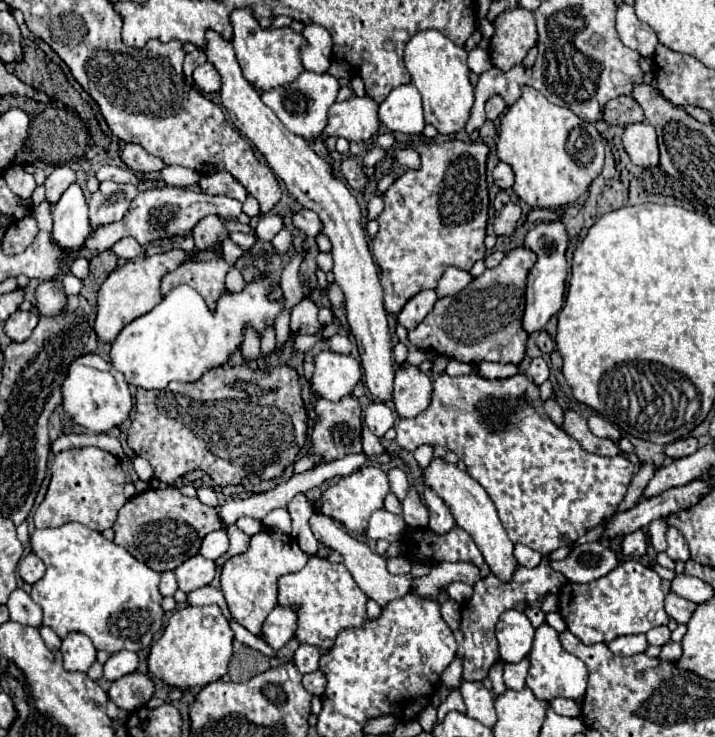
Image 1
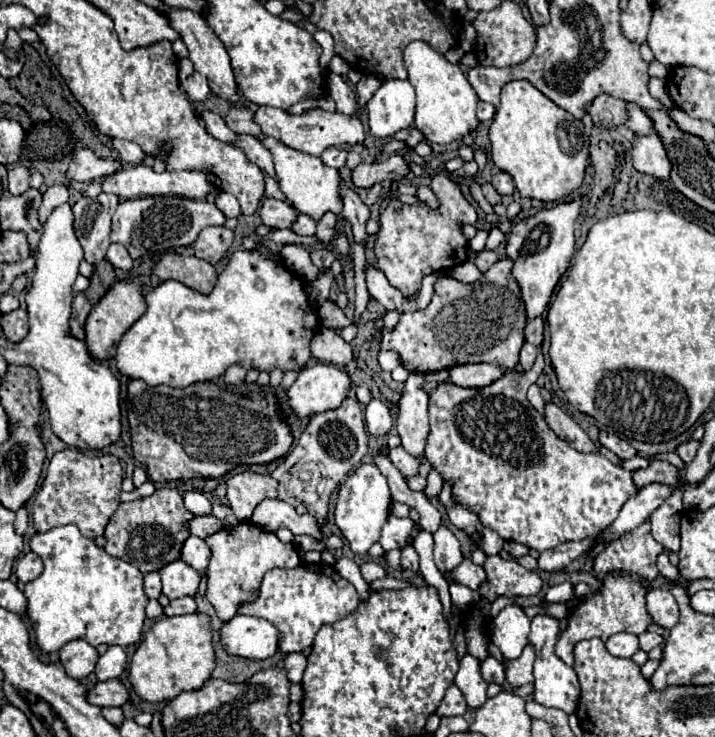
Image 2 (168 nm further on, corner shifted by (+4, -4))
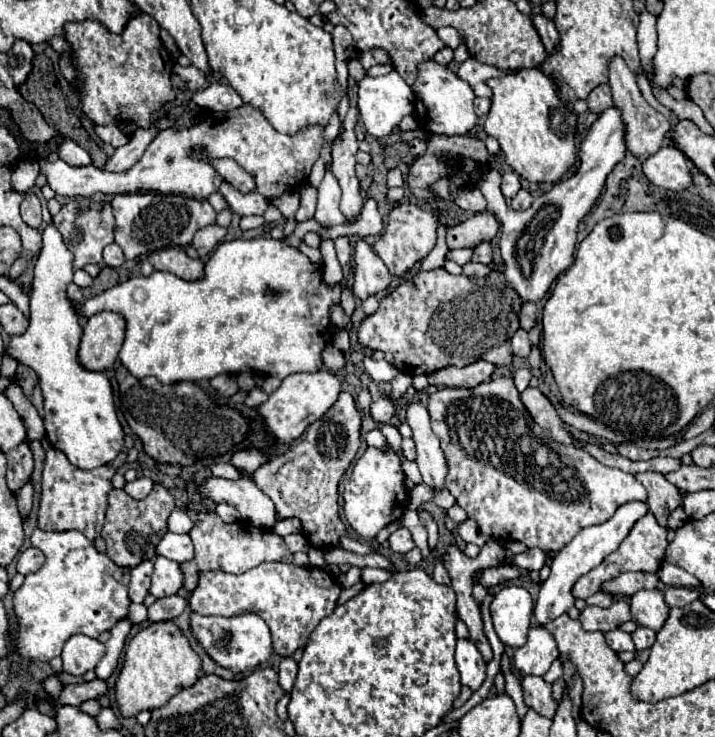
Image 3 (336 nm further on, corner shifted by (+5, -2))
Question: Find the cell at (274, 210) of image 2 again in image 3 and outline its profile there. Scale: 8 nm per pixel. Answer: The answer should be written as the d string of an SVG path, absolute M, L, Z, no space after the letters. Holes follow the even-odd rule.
M222 182L220 186L220 194L224 196L226 204L230 206L232 212L240 214L240 216L248 216L248 214L264 214L264 210L268 208L268 200L264 196L260 196L258 192L240 192L236 190L232 184Z

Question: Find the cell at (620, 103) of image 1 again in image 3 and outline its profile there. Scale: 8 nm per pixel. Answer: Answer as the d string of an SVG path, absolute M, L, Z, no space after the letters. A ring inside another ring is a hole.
M602 84L602 86L596 86L590 96L588 96L588 110L594 112L594 114L600 114L604 112L606 108L610 108L614 102L612 102L612 92L610 92L610 86L608 84Z

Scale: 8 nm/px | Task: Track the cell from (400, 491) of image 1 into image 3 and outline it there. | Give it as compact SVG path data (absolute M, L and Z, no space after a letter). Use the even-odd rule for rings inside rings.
M448 518L448 520L446 520L446 526L448 526L450 530L456 530L456 534L458 534L464 542L472 542L472 544L476 544L476 546L482 546L482 544L488 540L488 536L478 530L478 524L476 524L474 520L466 520L466 522L462 522L462 524L454 524L454 522Z

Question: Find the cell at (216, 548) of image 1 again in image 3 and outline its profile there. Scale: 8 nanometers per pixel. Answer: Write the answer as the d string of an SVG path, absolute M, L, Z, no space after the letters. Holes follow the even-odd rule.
M166 532L162 536L162 542L158 542L158 546L156 546L156 554L164 556L168 560L174 560L174 562L186 562L186 560L192 560L194 546L192 546L192 540L188 534Z

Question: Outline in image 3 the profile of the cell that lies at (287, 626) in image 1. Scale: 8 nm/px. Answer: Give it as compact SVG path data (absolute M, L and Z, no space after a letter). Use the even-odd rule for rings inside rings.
M196 612L190 614L190 628L192 636L198 644L206 650L206 654L222 668L232 672L246 672L256 668L258 664L266 662L272 654L272 640L266 622L256 614L240 614L240 616L200 616Z

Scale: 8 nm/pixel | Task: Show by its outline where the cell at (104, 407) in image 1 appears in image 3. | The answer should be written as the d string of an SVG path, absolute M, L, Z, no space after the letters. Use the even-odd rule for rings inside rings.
M50 224L44 230L44 246L36 260L34 268L34 280L32 280L32 294L30 294L30 326L24 334L14 336L8 346L8 356L14 360L30 366L38 378L40 388L44 394L44 426L46 426L46 438L52 444L54 450L60 450L66 454L66 458L80 470L92 470L98 466L106 466L120 454L124 446L124 430L118 422L116 410L114 410L114 396L110 380L102 372L90 372L84 370L78 362L78 346L82 338L82 326L80 318L76 316L72 304L66 296L66 286L72 282L72 252L66 248L60 232L54 224Z

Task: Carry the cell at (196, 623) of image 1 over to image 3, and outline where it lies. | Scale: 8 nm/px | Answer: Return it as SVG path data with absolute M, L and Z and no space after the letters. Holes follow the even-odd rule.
M156 622L140 630L128 644L124 668L116 680L116 702L120 714L130 718L142 710L156 710L164 706L178 690L190 688L198 680L200 658L190 648L188 638L172 622Z

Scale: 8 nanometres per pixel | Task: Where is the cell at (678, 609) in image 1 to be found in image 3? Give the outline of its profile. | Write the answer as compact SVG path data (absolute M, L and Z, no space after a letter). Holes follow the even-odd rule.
M656 588L656 590L640 590L634 596L630 596L630 612L632 620L638 626L646 626L658 632L666 622L670 608L664 602L664 592Z

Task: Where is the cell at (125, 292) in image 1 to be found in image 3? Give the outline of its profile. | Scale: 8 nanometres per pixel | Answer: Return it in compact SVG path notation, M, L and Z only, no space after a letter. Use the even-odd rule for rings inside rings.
M100 312L86 320L78 360L86 370L104 372L114 366L124 342L124 318L114 312Z

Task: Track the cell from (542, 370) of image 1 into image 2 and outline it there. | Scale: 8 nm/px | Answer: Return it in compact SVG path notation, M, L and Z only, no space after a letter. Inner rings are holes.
M525 342L523 348L521 348L521 360L519 360L525 372L529 372L529 370L533 368L535 358L537 358L537 348L535 348L533 344L527 344L527 342Z

